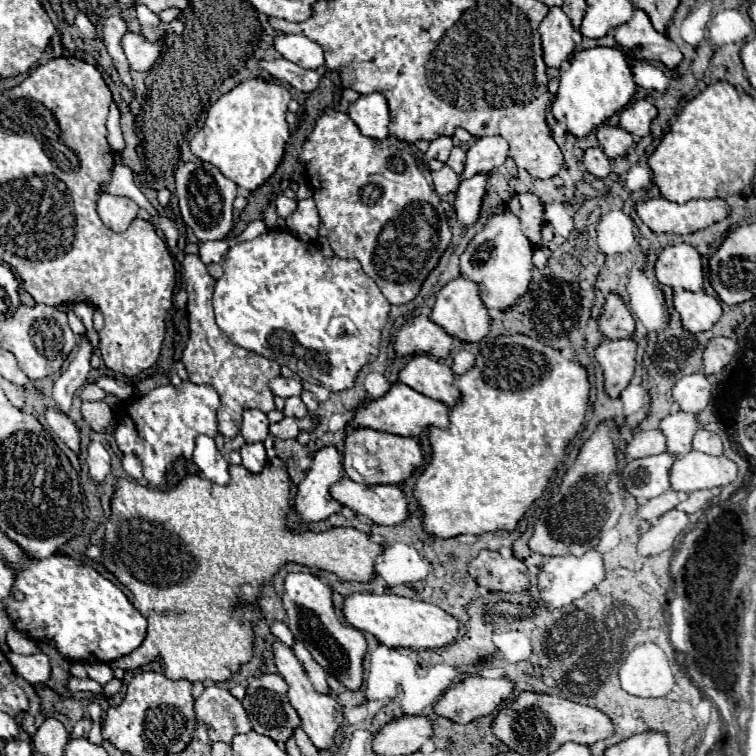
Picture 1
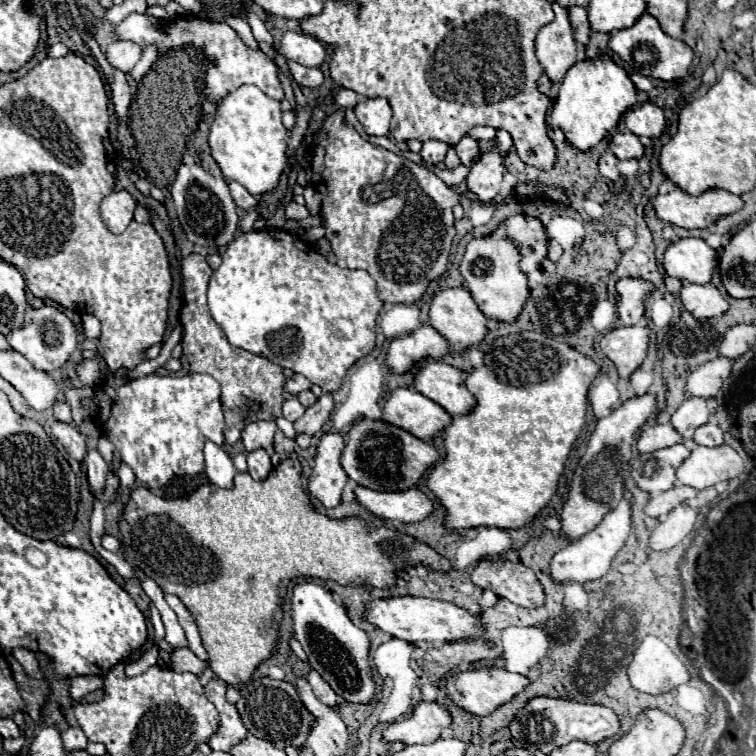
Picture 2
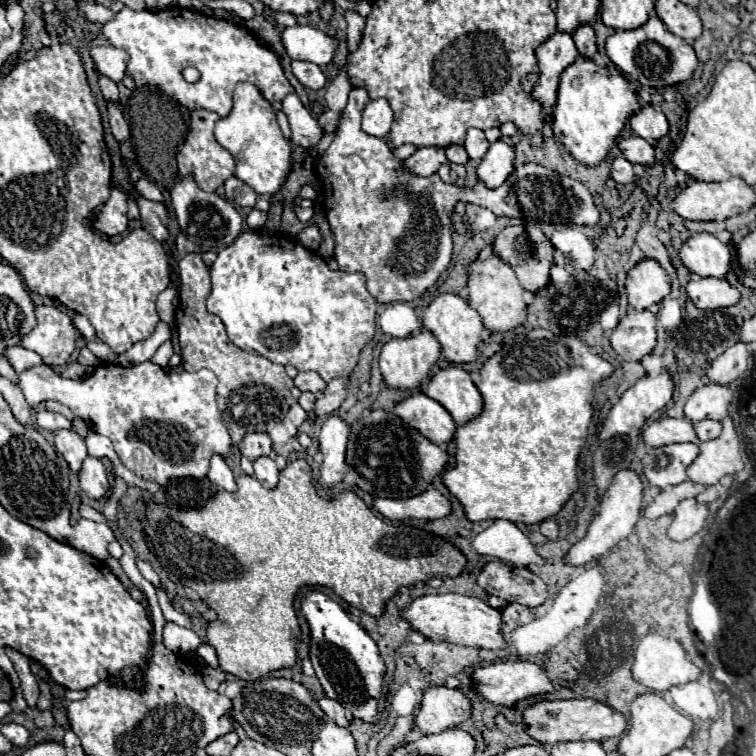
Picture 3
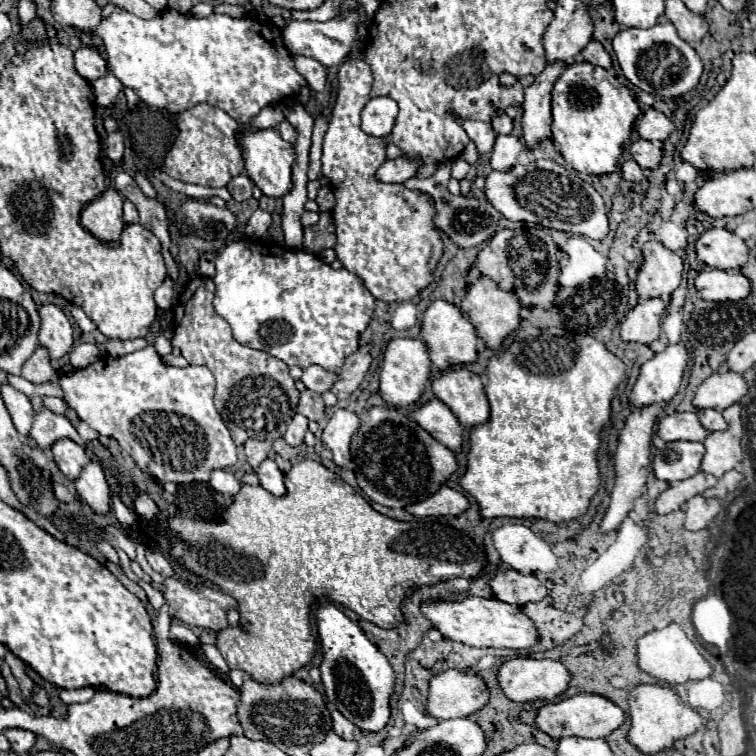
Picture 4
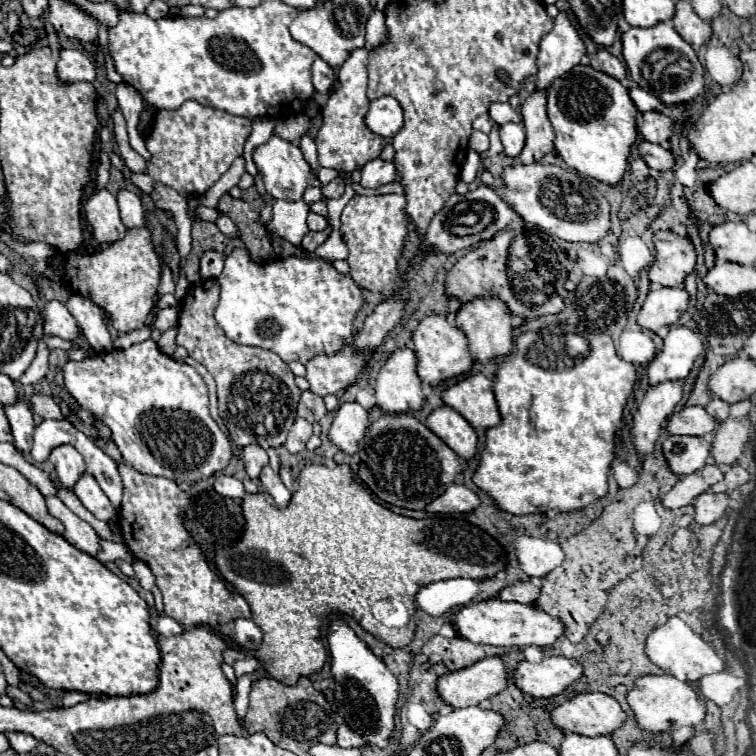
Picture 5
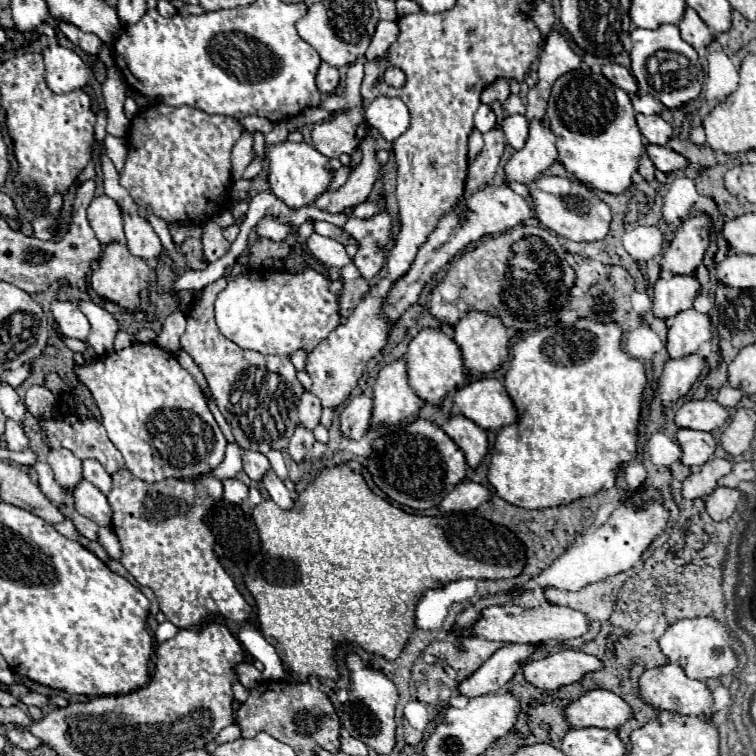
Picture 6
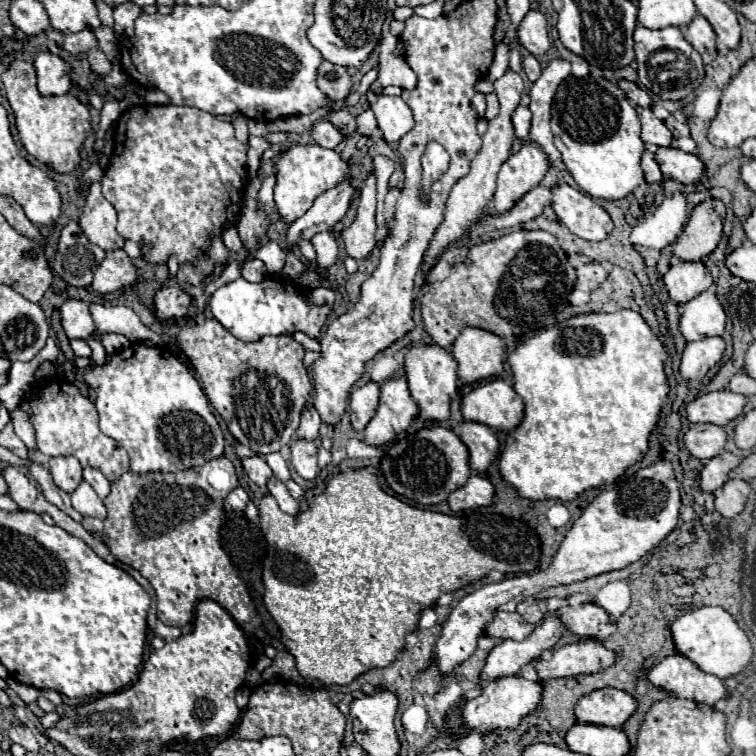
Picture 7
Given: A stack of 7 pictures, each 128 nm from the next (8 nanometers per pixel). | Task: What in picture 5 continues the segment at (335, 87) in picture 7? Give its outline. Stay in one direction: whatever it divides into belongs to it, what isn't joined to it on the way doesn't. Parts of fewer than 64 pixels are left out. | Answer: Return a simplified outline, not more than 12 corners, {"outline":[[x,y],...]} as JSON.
{"outline":[[320,58],[312,64],[312,82],[326,94],[334,82],[334,70]]}

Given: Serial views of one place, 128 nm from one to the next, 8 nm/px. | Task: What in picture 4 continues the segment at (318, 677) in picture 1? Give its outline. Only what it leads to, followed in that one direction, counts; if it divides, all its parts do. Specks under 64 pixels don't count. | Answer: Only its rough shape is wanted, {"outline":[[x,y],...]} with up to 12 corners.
{"outline":[[332,710],[332,730],[346,740],[356,740],[360,734],[350,720],[338,710]]}

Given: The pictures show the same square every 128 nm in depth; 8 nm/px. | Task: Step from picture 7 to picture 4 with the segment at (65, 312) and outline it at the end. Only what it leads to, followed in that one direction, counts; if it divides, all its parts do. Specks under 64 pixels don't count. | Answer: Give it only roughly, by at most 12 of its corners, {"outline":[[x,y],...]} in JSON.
{"outline":[[54,304],[38,308],[38,346],[52,360],[72,348],[72,324]]}

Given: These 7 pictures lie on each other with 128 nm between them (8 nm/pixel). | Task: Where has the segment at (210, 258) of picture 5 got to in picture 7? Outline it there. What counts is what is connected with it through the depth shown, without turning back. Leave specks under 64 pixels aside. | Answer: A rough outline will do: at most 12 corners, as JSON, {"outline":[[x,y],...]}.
{"outline":[[212,236],[208,256],[216,264],[224,264],[230,258],[230,250]]}

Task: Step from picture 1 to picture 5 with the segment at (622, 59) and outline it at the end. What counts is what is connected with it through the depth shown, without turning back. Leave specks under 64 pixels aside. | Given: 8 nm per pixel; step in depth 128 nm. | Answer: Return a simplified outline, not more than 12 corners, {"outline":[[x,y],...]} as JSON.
{"outline":[[578,64],[548,88],[556,154],[618,184],[638,136],[628,90]]}

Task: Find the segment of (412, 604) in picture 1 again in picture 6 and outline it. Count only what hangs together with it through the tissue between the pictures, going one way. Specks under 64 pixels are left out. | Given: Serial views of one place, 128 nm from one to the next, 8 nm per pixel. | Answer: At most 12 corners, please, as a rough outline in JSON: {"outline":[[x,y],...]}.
{"outline":[[488,606],[472,634],[506,644],[562,644],[588,630],[564,606]]}

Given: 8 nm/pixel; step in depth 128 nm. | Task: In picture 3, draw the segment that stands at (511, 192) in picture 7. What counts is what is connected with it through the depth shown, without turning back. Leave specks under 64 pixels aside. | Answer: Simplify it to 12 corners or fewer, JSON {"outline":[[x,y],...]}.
{"outline":[[560,30],[536,48],[540,74],[532,96],[556,102],[560,74],[578,56]]}

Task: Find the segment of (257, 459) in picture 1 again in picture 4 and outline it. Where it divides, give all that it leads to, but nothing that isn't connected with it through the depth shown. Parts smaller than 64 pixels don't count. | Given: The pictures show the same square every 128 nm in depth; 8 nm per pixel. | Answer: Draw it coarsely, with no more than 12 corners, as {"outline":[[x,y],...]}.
{"outline":[[266,458],[256,476],[260,486],[274,496],[286,488],[276,462]]}

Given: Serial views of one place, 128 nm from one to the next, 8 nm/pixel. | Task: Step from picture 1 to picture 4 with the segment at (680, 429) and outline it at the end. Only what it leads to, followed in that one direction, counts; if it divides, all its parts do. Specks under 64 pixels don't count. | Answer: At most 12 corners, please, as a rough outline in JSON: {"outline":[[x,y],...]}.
{"outline":[[718,372],[702,382],[696,410],[726,410],[746,394],[736,372]]}

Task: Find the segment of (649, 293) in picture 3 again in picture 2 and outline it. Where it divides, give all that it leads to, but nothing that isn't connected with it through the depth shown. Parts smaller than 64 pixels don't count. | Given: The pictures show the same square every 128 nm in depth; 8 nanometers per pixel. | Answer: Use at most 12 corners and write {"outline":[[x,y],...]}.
{"outline":[[616,282],[616,312],[624,326],[644,324],[652,284]]}

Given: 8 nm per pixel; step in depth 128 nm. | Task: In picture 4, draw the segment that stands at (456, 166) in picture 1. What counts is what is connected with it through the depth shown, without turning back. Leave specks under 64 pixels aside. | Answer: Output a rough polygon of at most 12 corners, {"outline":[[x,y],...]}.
{"outline":[[462,120],[480,154],[492,150],[496,136],[488,122]]}

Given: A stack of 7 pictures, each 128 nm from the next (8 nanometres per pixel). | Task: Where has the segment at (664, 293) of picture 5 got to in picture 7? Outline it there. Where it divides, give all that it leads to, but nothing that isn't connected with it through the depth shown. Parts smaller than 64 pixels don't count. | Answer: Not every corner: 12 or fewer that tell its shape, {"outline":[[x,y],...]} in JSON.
{"outline":[[672,262],[664,288],[674,304],[686,304],[712,288],[702,262]]}

